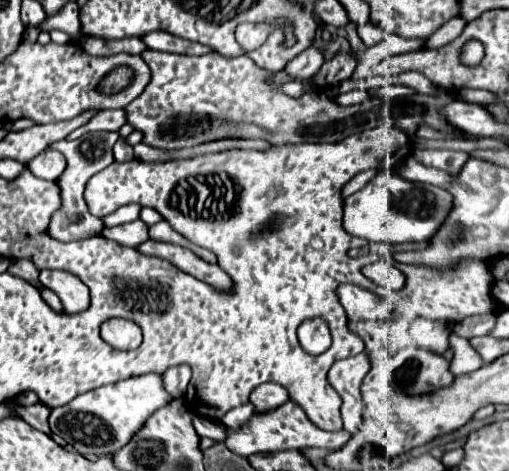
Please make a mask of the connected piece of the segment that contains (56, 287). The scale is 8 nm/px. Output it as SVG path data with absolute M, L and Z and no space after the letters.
M40 270L40 280L58 294L66 314L78 314L90 306L88 288L74 274L64 270Z

